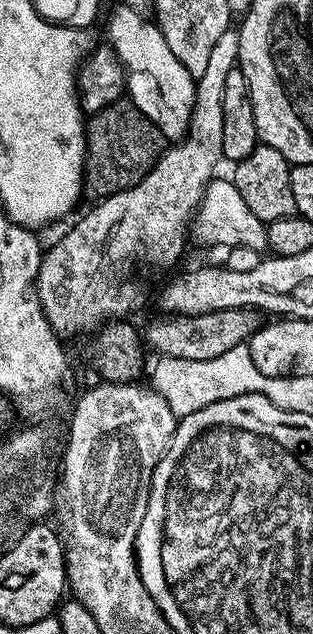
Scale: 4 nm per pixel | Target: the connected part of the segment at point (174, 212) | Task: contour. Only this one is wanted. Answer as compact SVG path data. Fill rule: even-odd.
M229 28L222 32L210 51L206 72L196 79L196 102L192 106L192 119L186 137L169 145L141 182L128 190L99 199L95 203L97 206L81 222L73 224L72 234L76 238L60 238L49 250L47 247L47 257L41 261L36 276L36 295L40 298L46 320L57 335L91 331L109 320L127 315L124 313L134 309L140 298L140 286L134 279L128 278L128 274L135 272L139 262L145 262L150 269L156 270L159 266L168 265L183 252L184 221L193 217L194 207L203 199L204 189L217 173L216 165L222 162L222 91L226 85L226 75L237 66L238 33Z

